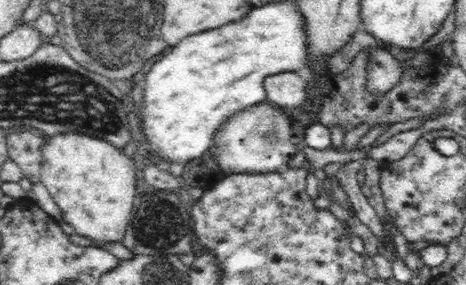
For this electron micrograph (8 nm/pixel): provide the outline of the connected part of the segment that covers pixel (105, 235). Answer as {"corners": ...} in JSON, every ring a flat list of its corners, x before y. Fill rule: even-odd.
{"corners":[[87,134,51,136,43,147,43,158,41,182,59,206,61,221,95,243,123,242,137,191,133,160,112,143]]}

